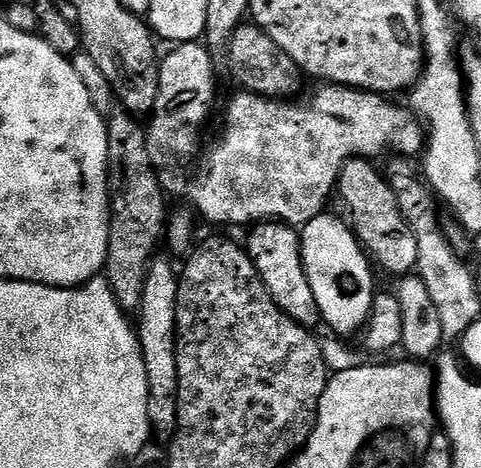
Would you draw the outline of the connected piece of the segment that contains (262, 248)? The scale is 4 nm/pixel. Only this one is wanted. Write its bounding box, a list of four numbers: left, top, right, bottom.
[246,223,321,330]

